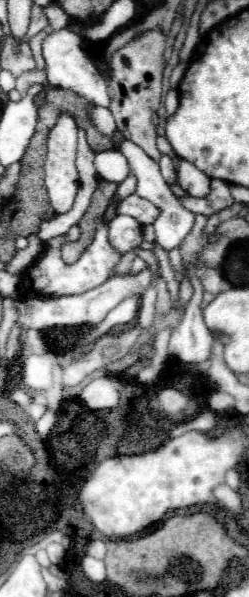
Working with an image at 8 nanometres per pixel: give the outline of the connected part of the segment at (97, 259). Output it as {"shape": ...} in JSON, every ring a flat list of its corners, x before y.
{"shape":[[99,219,97,221,97,229,95,229,95,239,93,243,83,251,81,259,75,261,73,265,67,265,63,259,61,259,61,247,69,241,75,241,79,239,79,227,71,227,69,233,65,235,59,235,59,237,53,237,45,243,45,249,43,253,37,257,37,261,25,271,23,275,23,285,21,285,21,293,23,295,29,295,29,297,63,297,63,295,81,295,81,293,87,293,95,287,99,287,103,281,107,281,113,273,115,273,115,267,119,265,121,261,121,253,109,243,109,223,105,219]]}

